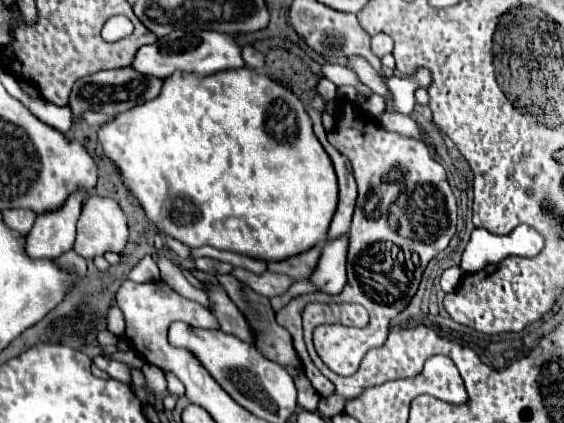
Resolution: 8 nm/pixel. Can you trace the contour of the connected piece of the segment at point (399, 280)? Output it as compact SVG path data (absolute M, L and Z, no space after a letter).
M341 101L337 123L335 131L329 133L329 141L351 161L359 187L353 225L349 231L347 285L335 299L299 295L277 311L279 325L289 329L303 369L315 391L323 397L331 395L333 383L319 373L307 355L301 329L303 307L311 301L359 303L369 311L367 327L327 324L318 326L313 333L314 347L323 363L337 375L353 375L353 371L359 369L363 355L371 347L381 347L385 343L391 319L407 307L417 291L427 263L449 245L457 223L457 205L449 189L445 169L431 157L425 143L385 131L371 117L367 117L359 105L353 107L351 101Z

